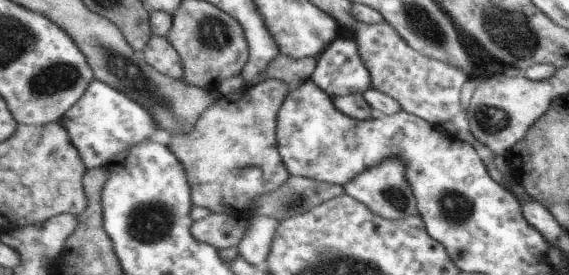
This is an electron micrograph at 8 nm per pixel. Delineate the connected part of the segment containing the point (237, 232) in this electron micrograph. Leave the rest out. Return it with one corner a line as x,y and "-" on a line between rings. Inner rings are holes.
213,212
203,219
194,221
189,231
201,243
216,246
220,250
235,248
245,235
248,219

